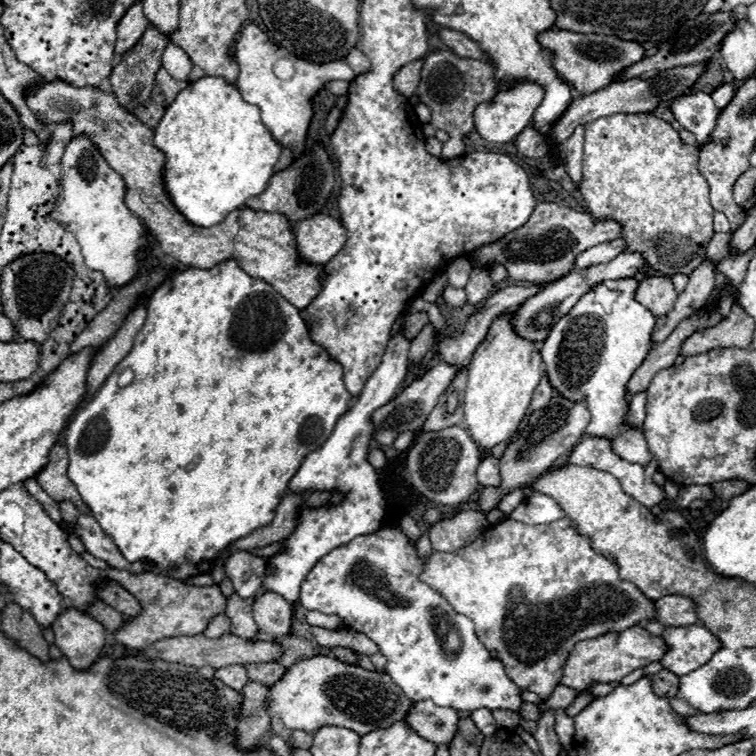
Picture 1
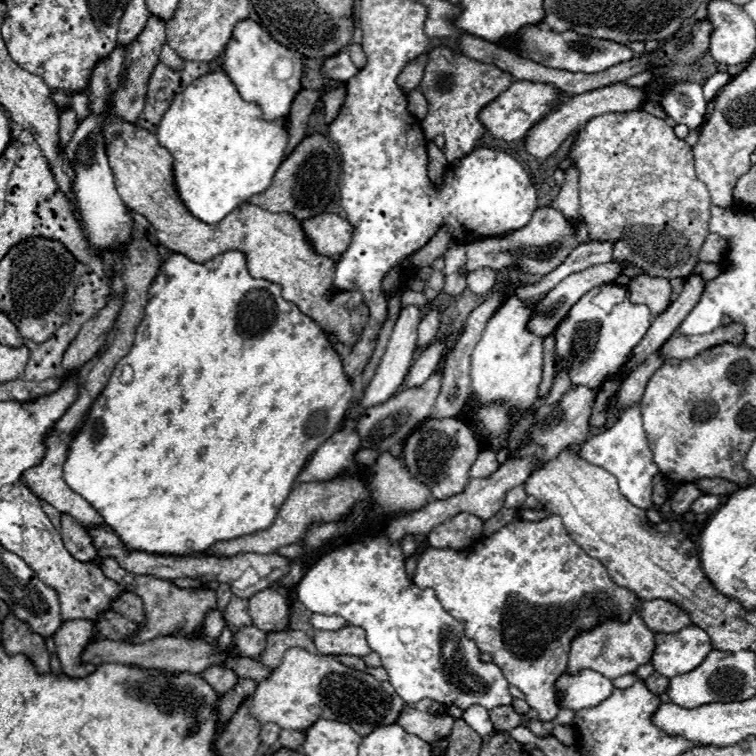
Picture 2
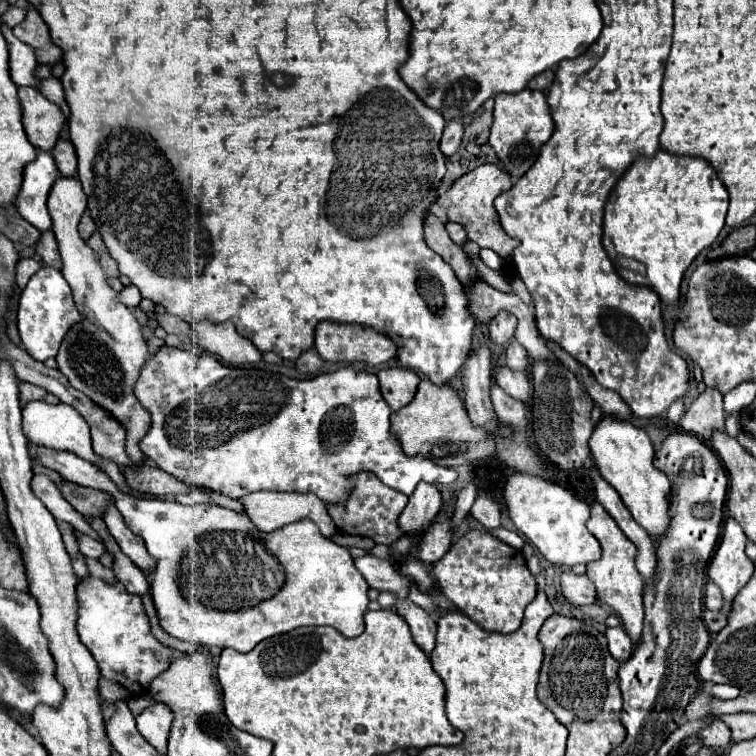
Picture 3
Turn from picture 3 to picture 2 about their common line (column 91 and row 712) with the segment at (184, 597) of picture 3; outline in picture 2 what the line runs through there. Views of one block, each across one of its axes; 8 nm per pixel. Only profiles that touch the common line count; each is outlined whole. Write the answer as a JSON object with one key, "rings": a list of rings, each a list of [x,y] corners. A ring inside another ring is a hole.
{"rings":[[[470,706],[470,710],[464,710],[462,718],[466,720],[466,724],[468,724],[472,730],[476,730],[476,732],[482,734],[482,736],[494,732],[492,722],[490,722],[490,718],[488,718],[488,712],[486,712],[482,706]]]}

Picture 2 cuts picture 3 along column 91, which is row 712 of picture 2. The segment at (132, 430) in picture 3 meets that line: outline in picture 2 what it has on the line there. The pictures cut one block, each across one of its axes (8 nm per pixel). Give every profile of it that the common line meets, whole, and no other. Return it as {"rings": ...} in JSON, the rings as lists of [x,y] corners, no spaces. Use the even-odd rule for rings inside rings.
{"rings":[[[288,650],[286,658],[282,658],[282,666],[278,666],[272,672],[272,676],[266,678],[266,682],[260,682],[256,686],[256,692],[250,704],[250,714],[254,714],[254,718],[258,718],[258,722],[262,724],[274,722],[280,728],[288,728],[288,730],[306,730],[314,720],[328,718],[328,720],[344,722],[352,726],[360,736],[366,736],[380,726],[394,724],[402,706],[404,706],[404,700],[396,694],[390,682],[378,682],[374,676],[348,668],[330,656],[310,654],[306,650]]]}

